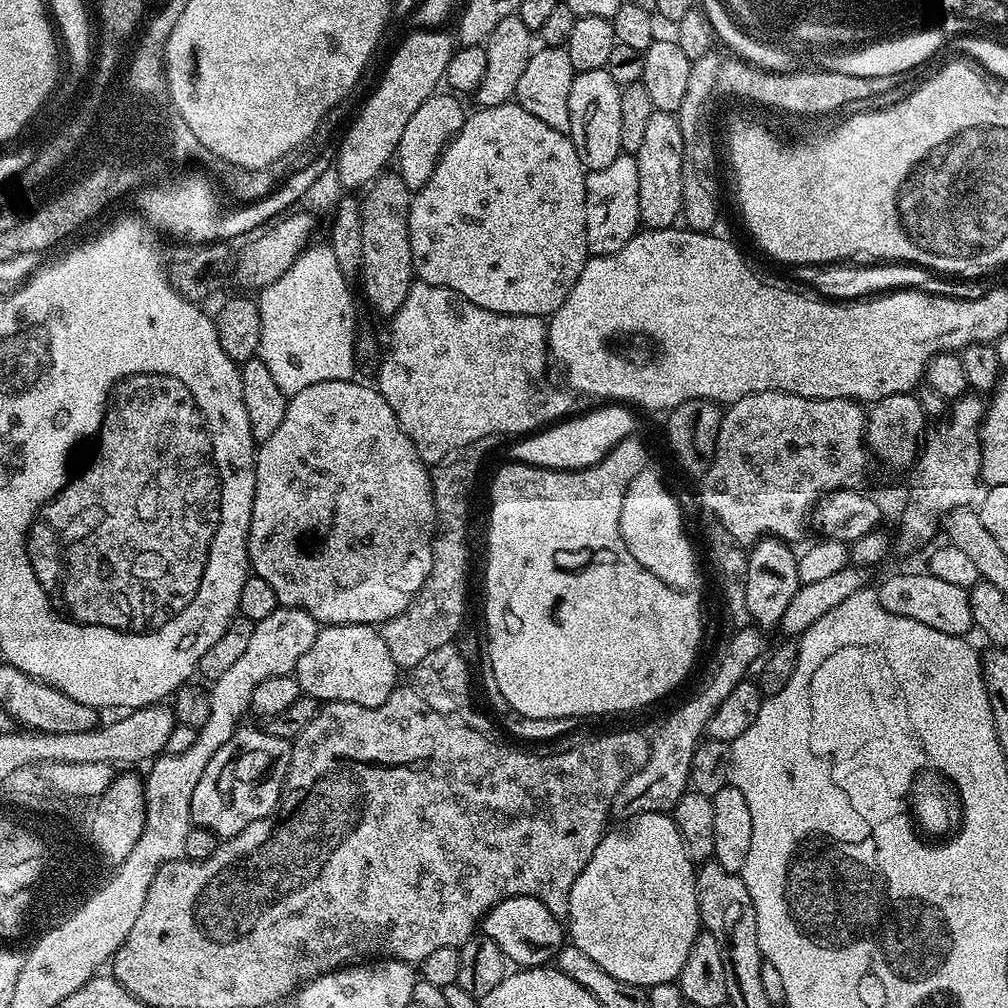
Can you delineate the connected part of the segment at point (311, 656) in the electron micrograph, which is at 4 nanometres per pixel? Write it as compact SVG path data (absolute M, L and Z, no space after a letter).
M330 624L317 631L310 650L298 658L294 673L301 693L315 700L341 700L358 706L382 706L398 686L398 669L375 624Z

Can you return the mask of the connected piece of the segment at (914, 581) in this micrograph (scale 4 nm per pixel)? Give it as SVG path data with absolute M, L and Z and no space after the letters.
M927 571L900 572L897 576L888 576L878 585L880 604L890 614L902 614L902 618L914 618L914 622L922 622L922 626L934 626L934 630L942 630L942 634L951 636L969 635L973 631L970 614L970 598L968 589L954 586L954 582L942 582L942 578L934 578Z

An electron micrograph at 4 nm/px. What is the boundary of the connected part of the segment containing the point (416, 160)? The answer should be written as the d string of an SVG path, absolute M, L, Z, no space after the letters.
M437 90L432 93L430 98L426 98L426 102L422 102L422 106L418 106L418 110L414 110L410 122L406 122L406 130L402 130L402 142L398 142L396 147L394 168L402 178L402 182L406 182L409 190L418 190L422 186L426 186L430 174L434 174L434 166L440 160L442 153L444 153L445 144L455 136L458 130L462 130L466 119L466 111L464 112L463 106L460 105L460 100L461 97L451 91Z

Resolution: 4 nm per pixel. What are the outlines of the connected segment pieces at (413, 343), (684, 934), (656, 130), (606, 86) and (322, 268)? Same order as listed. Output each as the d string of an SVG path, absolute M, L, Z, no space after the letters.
M416 282L406 294L406 300L402 302L396 315L391 317L390 324L392 324L392 333L388 336L388 353L385 354L384 361L382 361L383 356L379 361L381 364L378 390L382 394L382 398L386 398L386 402L390 402L390 410L394 410L402 430L412 439L418 454L429 466L443 464L449 456L459 452L467 444L478 442L478 438L486 438L487 436L520 438L525 434L543 429L553 422L565 419L573 411L573 409L571 410L572 399L574 399L573 393L563 387L561 387L562 389L555 388L548 381L548 364L550 365L548 325L539 316L515 316L514 314L498 314L494 310L482 310L482 306L474 306L474 302L462 298L454 290Z
M643 812L641 816L633 816L623 825L621 832L609 831L598 842L590 862L586 862L586 870L578 874L574 886L570 890L570 902L566 917L566 932L571 943L582 950L582 954L589 956L606 974L614 974L622 982L631 984L643 984L651 986L662 982L673 982L679 977L682 966L686 962L686 954L690 954L690 946L694 946L694 938L702 930L700 911L698 910L698 898L696 897L696 868L692 859L686 854L686 846L682 842L682 834L678 834L678 826L673 822L671 815L663 812Z
M655 110L645 129L642 145L634 154L638 166L638 196L640 221L647 229L673 227L681 217L683 140L677 117L673 113Z
M607 68L586 70L573 75L570 86L570 130L574 150L578 150L580 165L588 172L610 166L622 155L622 102L621 85L610 78Z
M326 242L315 244L304 249L290 270L258 292L262 318L258 357L286 394L306 390L314 382L350 380L357 375L354 343L358 327L348 290L350 282L342 274L331 246Z

